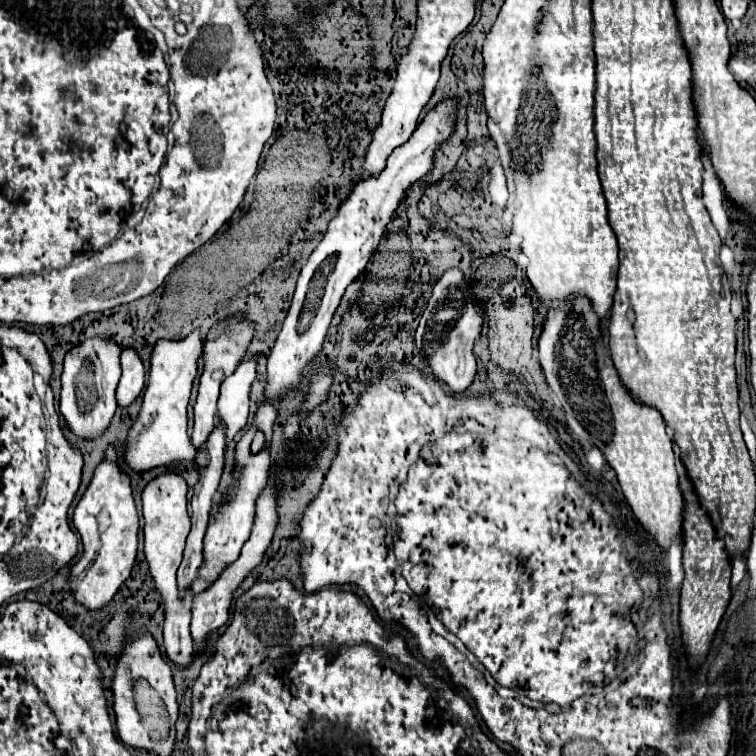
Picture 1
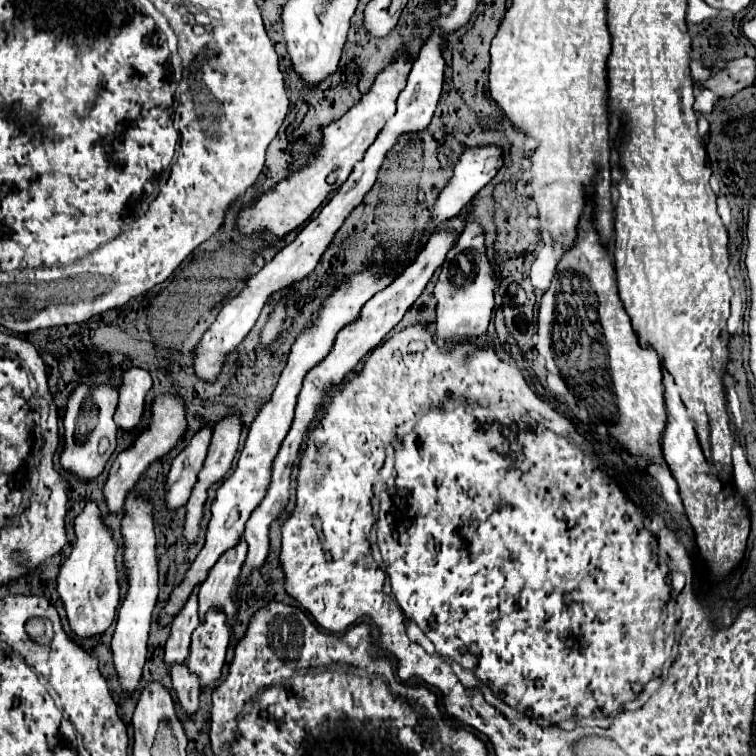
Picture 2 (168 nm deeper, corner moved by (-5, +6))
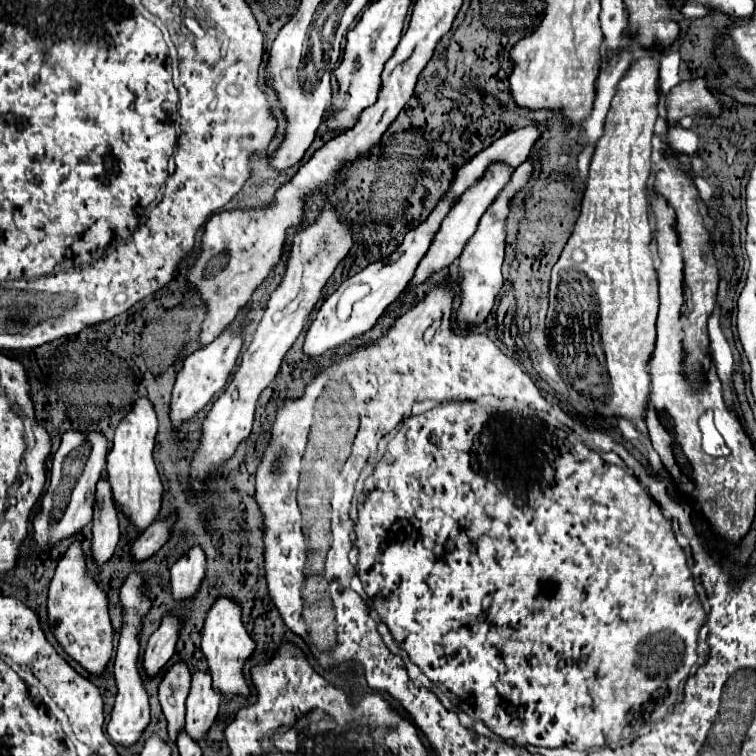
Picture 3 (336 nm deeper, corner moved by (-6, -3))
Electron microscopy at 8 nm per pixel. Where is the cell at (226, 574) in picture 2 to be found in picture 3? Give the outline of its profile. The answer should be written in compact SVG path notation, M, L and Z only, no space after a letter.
M220 597L216 601L216 605L212 605L212 609L208 611L204 631L202 631L202 651L208 659L212 687L214 687L214 691L222 693L222 697L226 701L230 701L234 695L250 697L250 687L244 679L242 667L244 667L246 659L252 657L254 649L256 649L256 643L252 641L252 637L248 635L248 631L244 629L242 621L240 621L240 605L232 599Z

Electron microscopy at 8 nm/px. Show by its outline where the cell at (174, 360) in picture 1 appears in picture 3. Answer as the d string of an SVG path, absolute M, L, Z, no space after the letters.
M100 479L96 485L92 521L92 559L96 561L96 565L102 565L112 557L118 539L118 513L112 503L110 483L106 479Z

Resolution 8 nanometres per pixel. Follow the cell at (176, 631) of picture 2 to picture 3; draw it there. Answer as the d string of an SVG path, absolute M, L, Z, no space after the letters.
M176 663L160 681L158 699L168 721L170 741L176 743L178 735L184 731L184 703L190 691L190 671L186 663Z

